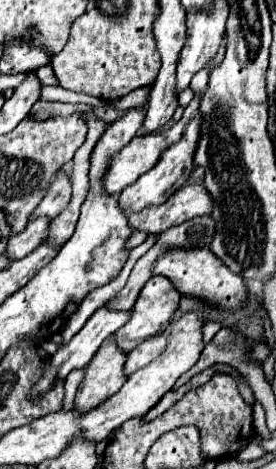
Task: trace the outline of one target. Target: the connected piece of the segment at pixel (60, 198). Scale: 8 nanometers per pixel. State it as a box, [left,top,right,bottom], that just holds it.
[32,170,72,218]

